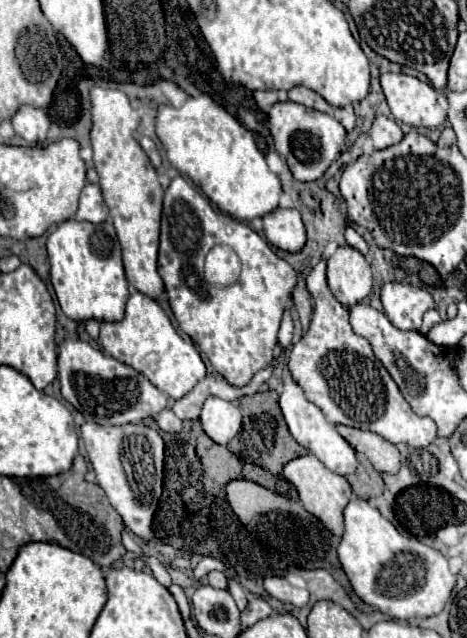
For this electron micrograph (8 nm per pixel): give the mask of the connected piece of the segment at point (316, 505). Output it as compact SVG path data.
M307 453L303 457L297 457L293 461L289 461L283 469L283 477L295 485L299 499L303 503L303 507L315 515L333 535L341 537L343 535L343 509L347 507L347 503L353 497L351 485L343 475L337 475L333 471L329 471L315 455Z

